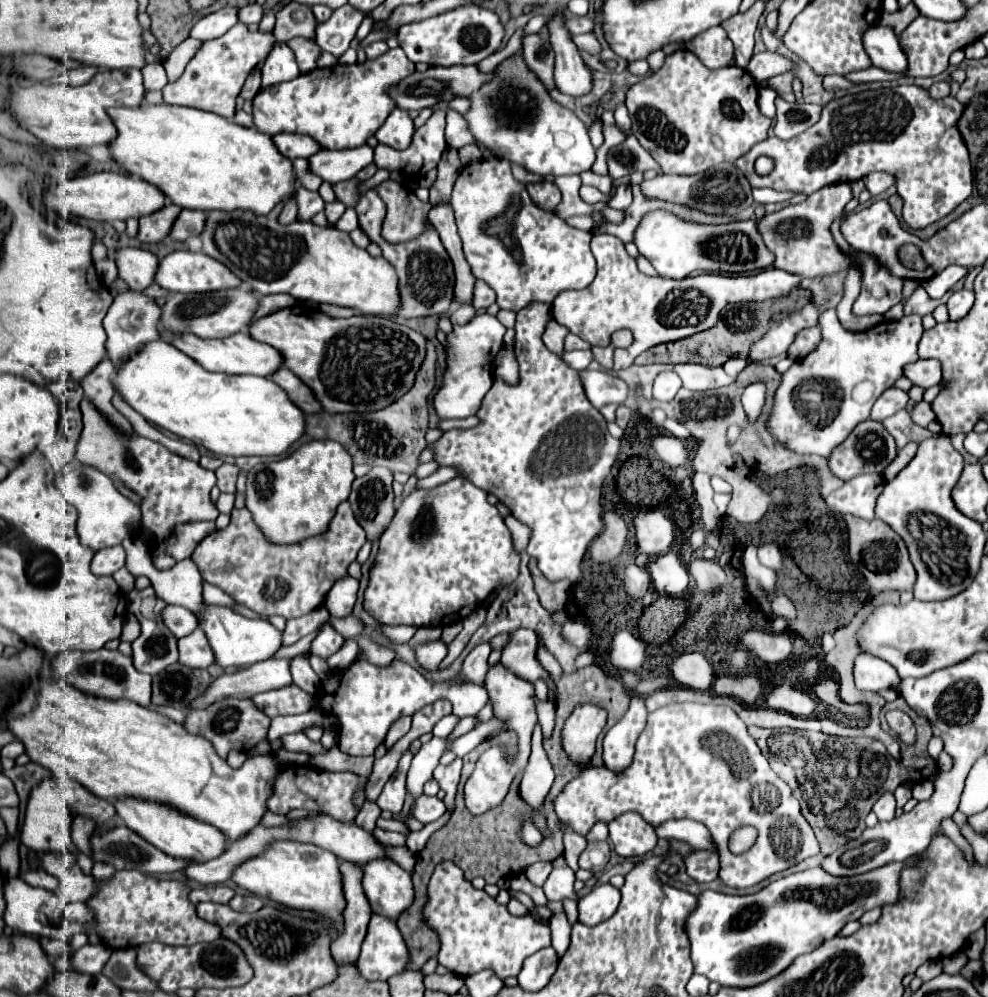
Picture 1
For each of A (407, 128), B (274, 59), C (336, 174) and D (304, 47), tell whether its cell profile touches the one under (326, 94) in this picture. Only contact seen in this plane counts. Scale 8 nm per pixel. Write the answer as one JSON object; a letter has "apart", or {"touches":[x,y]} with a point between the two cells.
{"A":{"touches":[384,121]},"B":{"touches":[280,82]},"C":{"touches":[343,148]},"D":{"touches":[310,71]}}

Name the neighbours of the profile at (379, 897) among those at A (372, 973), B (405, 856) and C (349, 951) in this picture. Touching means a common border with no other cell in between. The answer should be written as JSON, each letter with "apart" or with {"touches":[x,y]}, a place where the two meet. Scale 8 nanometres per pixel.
{"A":{"touches":[384,916]},"B":{"touches":[399,865]},"C":{"touches":[364,890]}}

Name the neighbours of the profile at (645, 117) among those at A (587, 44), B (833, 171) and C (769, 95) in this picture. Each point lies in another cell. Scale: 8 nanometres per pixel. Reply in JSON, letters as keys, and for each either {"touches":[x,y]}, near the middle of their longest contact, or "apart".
{"A":"apart","B":{"touches":[750,149]},"C":{"touches":[760,109]}}

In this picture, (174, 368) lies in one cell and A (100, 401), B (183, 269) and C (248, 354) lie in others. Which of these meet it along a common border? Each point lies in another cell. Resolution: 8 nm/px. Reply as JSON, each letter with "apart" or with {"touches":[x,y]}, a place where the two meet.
{"A":{"touches":[111,380]},"B":"apart","C":{"touches":[207,368]}}

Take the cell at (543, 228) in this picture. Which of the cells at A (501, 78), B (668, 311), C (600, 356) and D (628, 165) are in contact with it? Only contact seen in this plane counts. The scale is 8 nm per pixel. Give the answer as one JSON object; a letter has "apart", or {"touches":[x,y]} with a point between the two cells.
{"A":{"touches":[502,159]},"B":{"touches":[595,272]},"C":"apart","D":"apart"}

